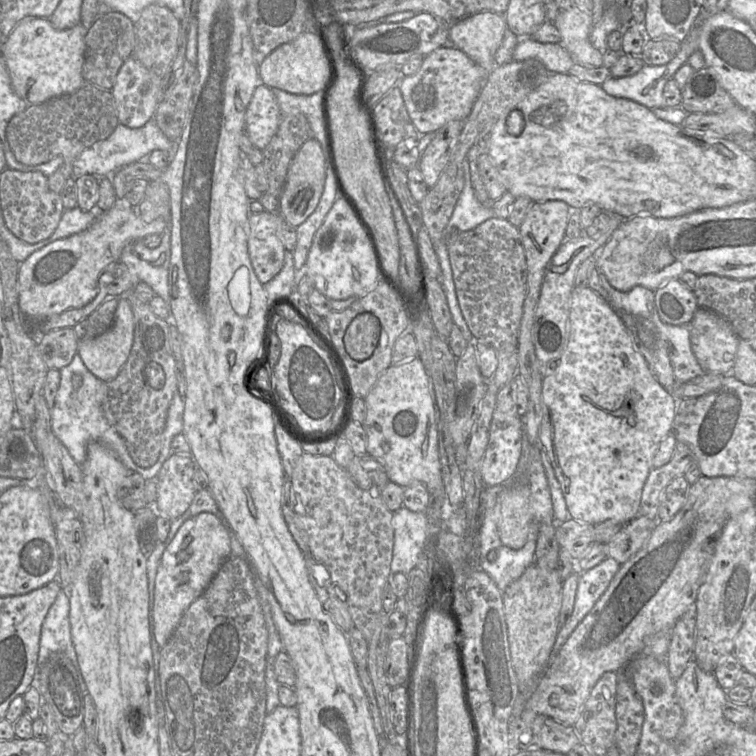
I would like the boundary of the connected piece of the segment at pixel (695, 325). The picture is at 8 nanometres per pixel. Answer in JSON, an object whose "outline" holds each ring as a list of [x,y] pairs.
{"outline":[[[698,308],[689,324],[692,351],[704,373],[730,374],[740,338],[720,315]]]}

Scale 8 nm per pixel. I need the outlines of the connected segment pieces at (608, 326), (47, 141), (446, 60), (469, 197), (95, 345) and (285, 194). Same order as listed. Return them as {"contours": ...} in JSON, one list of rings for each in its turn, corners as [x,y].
{"contours":[[[[589,286],[574,287],[571,294],[566,348],[556,367],[543,376],[542,380],[542,421],[538,435],[538,445],[544,448],[553,468],[571,519],[590,525],[597,525],[608,520],[626,525],[639,515],[644,484],[653,467],[652,462],[661,441],[671,434],[677,402],[678,398],[673,391],[666,390],[650,372],[643,356],[634,346],[630,333],[621,319],[621,314],[611,306],[607,299],[599,296]]],[[[84,80],[77,91],[29,105],[14,115],[7,125],[6,139],[15,159],[24,165],[35,166],[62,157],[60,167],[47,177],[50,190],[59,194],[65,182],[73,176],[73,164],[79,155],[96,142],[108,138],[118,124],[112,91]]],[[[439,47],[424,57],[420,69],[411,76],[403,76],[397,85],[402,92],[408,115],[421,134],[437,132],[453,120],[469,116],[487,73],[458,48]]],[[[466,157],[464,187],[446,226],[446,233],[451,232],[452,228],[457,228],[462,232],[472,230],[493,217],[495,215],[492,206],[481,204],[475,196],[471,182],[470,165]]],[[[121,296],[112,326],[99,336],[81,339],[77,353],[98,379],[114,379],[127,361],[134,338],[134,316],[126,297]]],[[[308,139],[294,155],[286,176],[286,182],[279,198],[278,214],[291,226],[297,228],[316,209],[324,190],[326,179],[326,161],[320,143],[314,139]]]]}

